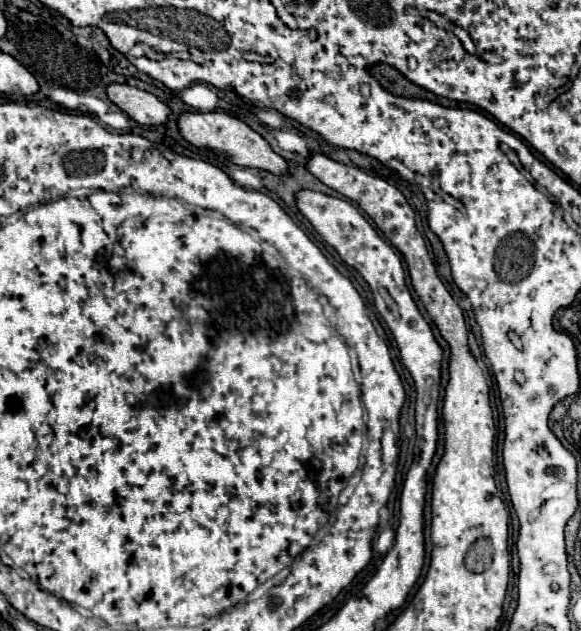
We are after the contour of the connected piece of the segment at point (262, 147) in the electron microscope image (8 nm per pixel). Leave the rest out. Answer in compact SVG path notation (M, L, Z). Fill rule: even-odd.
M219 111L181 113L181 117L177 119L177 125L179 125L179 133L185 141L189 141L195 147L207 147L207 149L223 155L225 159L229 159L235 165L265 169L275 175L281 175L287 171L287 161L281 155L277 155L259 133L255 133L249 125L245 125L237 117L231 117L231 115L219 113Z

